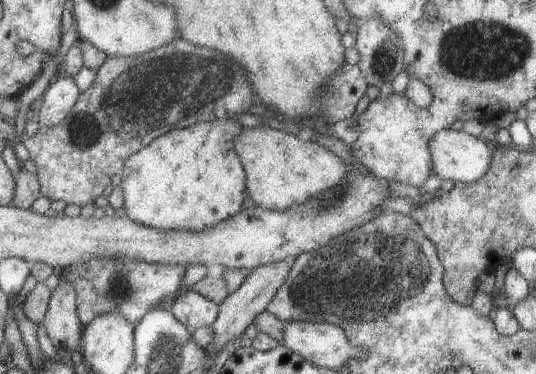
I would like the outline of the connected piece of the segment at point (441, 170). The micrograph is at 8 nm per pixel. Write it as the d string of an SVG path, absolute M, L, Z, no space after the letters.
M450 128L440 130L432 136L429 143L432 156L434 174L454 182L474 183L480 180L492 161L493 145L486 142L482 137L474 137L465 131L454 131Z

